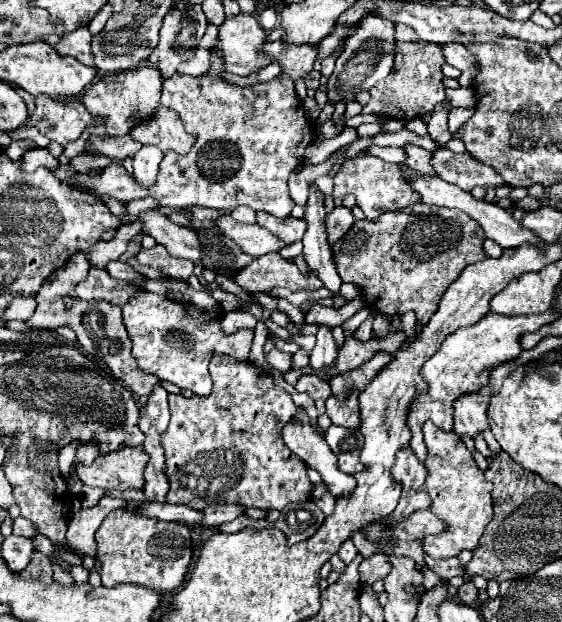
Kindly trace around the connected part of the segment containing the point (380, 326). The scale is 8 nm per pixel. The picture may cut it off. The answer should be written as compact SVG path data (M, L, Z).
M376 314L372 328L374 328L376 336L382 336L382 338L388 336L390 334L390 318L384 318L384 314Z

